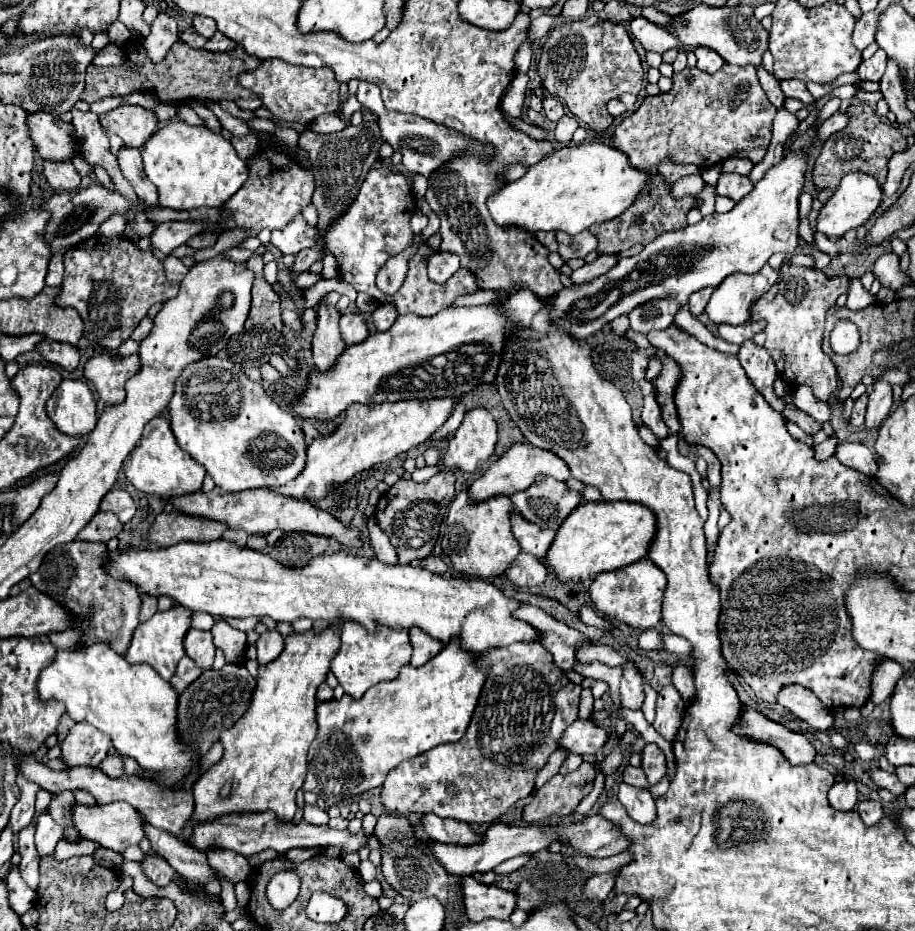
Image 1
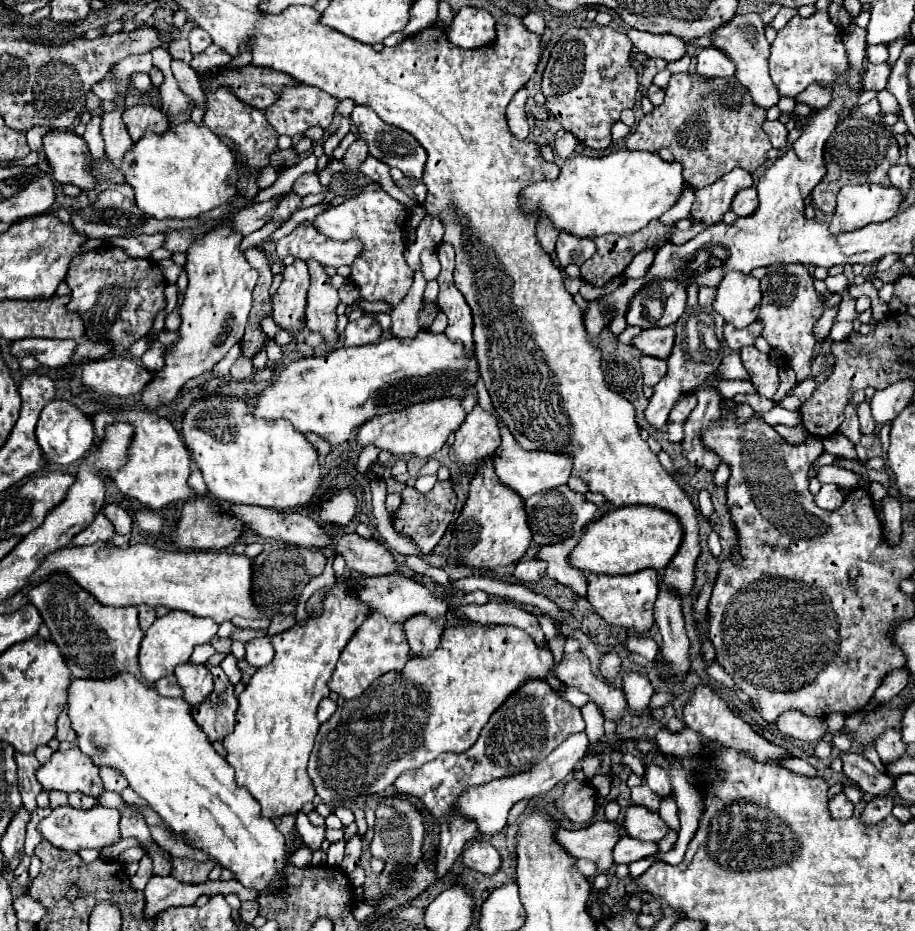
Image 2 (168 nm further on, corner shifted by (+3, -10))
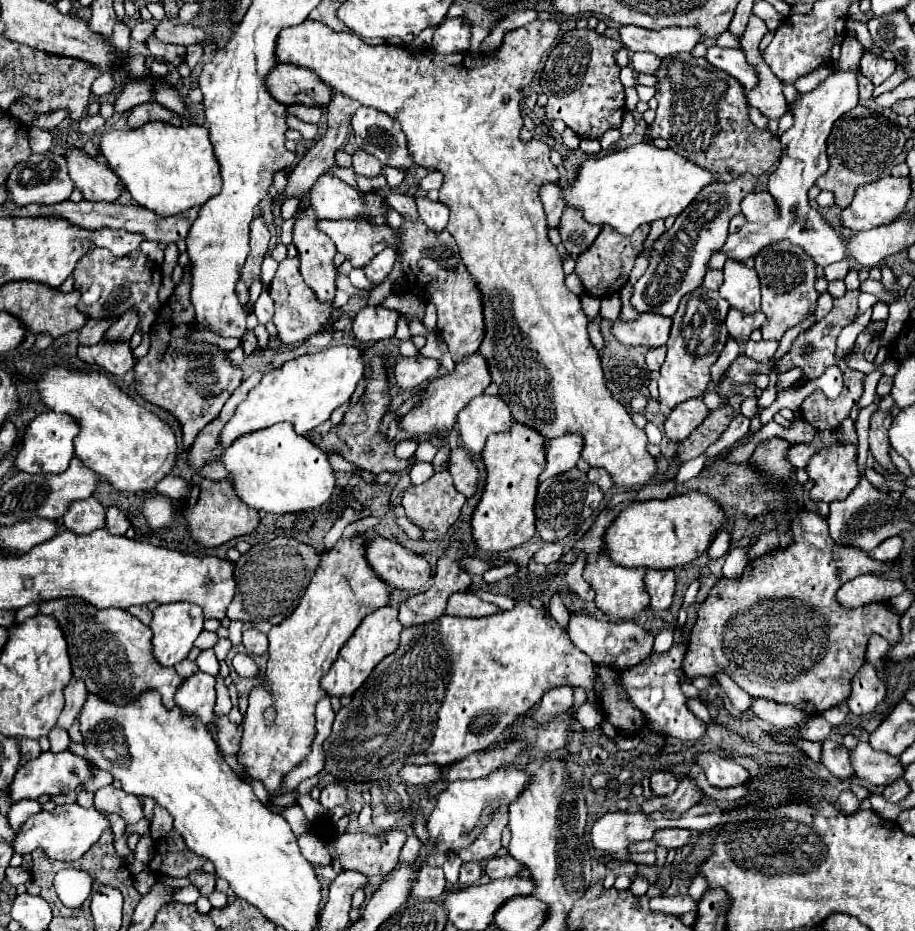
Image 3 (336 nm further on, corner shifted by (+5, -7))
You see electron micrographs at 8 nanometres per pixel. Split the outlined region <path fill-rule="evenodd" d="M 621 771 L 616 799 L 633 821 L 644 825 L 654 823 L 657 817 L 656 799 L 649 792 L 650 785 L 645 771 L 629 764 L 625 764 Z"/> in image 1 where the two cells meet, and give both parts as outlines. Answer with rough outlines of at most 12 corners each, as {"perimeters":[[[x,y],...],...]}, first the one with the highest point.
{"perimeters":[[[625,764],[621,782],[649,789],[645,771]],[[621,782],[615,797],[633,821],[657,817],[649,789]]]}

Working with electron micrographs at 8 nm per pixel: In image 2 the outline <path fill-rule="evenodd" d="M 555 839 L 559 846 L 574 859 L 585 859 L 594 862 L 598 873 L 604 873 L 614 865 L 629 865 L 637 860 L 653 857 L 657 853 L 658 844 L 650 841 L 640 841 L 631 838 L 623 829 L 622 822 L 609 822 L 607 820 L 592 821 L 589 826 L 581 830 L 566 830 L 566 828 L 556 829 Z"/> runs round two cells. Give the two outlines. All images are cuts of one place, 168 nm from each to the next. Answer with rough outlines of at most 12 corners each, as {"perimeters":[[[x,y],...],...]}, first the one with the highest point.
{"perimeters":[[[592,821],[581,830],[556,829],[559,846],[574,859],[613,865],[617,823]],[[617,822],[613,865],[653,857],[658,844],[631,838]]]}

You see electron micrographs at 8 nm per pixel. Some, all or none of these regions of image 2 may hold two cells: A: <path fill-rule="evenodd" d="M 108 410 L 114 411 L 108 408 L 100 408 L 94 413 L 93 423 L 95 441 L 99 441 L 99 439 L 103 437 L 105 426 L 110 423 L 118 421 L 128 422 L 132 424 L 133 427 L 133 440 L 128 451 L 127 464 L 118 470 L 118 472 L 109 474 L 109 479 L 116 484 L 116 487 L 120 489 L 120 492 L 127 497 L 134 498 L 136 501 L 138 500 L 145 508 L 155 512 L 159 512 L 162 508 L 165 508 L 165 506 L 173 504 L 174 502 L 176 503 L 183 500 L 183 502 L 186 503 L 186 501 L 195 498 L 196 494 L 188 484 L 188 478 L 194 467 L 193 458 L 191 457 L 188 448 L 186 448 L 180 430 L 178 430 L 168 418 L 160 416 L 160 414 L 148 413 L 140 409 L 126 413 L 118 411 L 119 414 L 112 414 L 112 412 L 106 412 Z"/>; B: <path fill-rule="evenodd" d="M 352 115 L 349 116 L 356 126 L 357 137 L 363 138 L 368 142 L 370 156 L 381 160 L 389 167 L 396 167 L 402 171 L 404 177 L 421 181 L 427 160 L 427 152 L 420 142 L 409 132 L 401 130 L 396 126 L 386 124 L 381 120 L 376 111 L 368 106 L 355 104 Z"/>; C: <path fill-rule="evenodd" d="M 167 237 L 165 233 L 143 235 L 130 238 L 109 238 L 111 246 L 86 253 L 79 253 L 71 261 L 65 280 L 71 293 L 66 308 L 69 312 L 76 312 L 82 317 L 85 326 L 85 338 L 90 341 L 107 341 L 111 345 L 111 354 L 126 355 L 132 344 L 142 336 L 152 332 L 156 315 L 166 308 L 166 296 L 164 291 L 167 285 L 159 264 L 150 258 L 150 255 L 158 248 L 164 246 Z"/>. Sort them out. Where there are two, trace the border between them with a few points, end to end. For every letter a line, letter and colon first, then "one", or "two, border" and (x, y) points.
A: one
B: one
C: two, border (111, 246), (121, 247), (132, 257), (149, 257)

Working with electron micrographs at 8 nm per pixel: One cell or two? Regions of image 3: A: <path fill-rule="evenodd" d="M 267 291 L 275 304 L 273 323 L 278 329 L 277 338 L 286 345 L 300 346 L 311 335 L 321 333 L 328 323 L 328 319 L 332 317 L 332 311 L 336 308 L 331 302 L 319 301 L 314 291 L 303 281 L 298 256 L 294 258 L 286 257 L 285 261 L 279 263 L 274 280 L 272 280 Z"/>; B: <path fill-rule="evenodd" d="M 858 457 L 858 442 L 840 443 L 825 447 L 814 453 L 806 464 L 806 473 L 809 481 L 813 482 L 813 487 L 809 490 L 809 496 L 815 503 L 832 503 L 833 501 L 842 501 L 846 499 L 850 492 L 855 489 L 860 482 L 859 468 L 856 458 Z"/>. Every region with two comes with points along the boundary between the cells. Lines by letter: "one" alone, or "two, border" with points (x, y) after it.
A: one
B: one

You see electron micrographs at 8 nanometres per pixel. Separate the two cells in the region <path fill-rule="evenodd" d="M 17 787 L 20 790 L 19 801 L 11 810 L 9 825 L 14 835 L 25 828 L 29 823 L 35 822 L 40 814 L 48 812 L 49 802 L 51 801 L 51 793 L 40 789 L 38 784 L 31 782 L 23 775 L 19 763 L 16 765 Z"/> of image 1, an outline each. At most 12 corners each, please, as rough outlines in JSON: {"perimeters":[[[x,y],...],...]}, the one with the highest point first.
{"perimeters":[[[19,763],[16,783],[20,798],[8,825],[14,835],[35,822],[38,784],[23,775]],[[39,789],[36,794],[36,814],[48,812],[51,793]]]}

